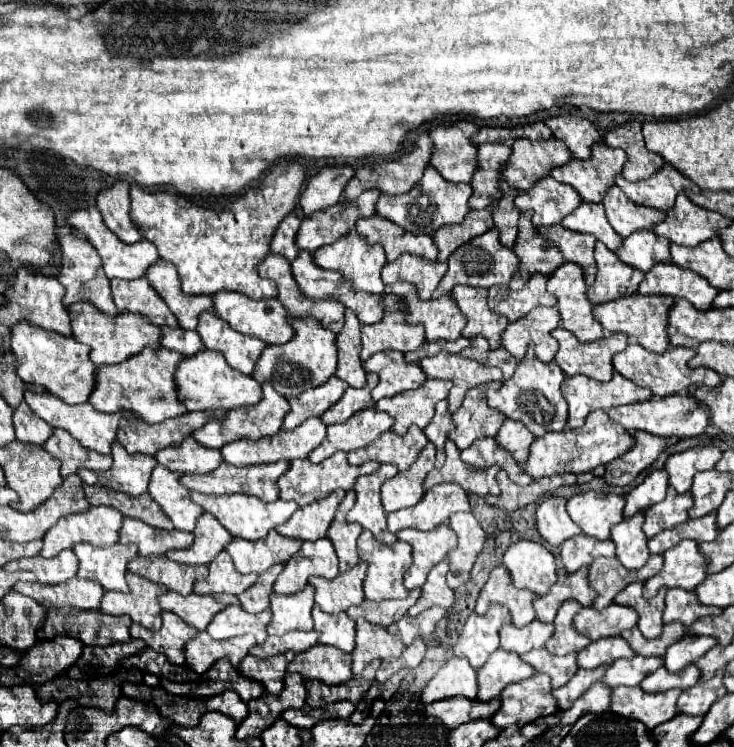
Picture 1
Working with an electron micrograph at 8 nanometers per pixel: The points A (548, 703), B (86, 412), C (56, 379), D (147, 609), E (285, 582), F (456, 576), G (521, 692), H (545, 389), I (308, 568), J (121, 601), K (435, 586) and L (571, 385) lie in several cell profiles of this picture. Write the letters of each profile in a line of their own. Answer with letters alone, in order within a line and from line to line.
A G
B
C
D J
E I
F
H
K
L

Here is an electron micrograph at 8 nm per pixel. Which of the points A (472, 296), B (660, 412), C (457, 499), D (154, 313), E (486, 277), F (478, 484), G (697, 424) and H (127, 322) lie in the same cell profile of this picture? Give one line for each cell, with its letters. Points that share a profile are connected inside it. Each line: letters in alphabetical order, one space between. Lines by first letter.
A
B G
C
D
E
F
H

